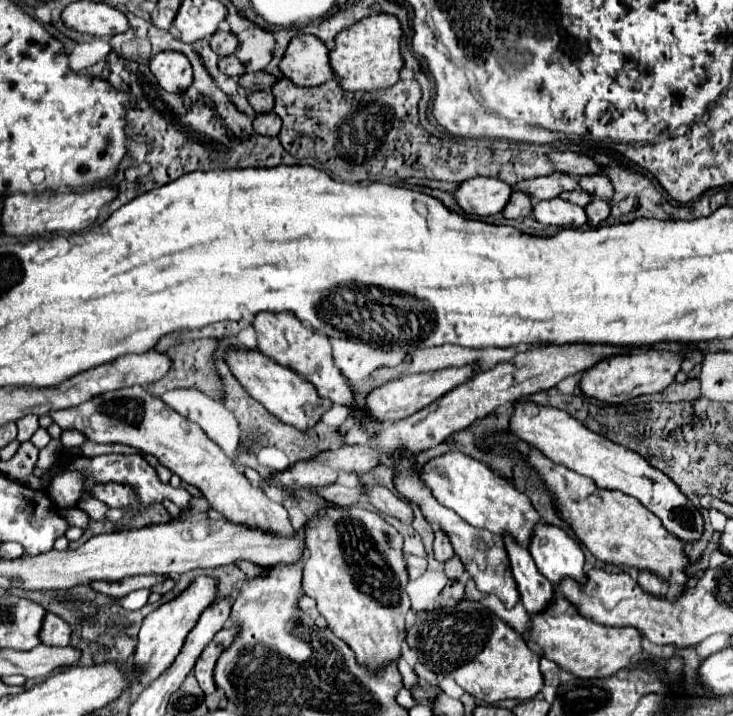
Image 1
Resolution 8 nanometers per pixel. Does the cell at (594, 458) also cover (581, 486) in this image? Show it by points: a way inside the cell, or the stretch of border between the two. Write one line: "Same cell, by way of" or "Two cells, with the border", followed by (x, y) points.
Two cells, with the border (551, 459), (551, 461), (564, 465), (571, 471), (575, 471), (575, 473), (579, 473), (579, 475), (589, 477), (601, 489), (617, 490), (622, 493)

